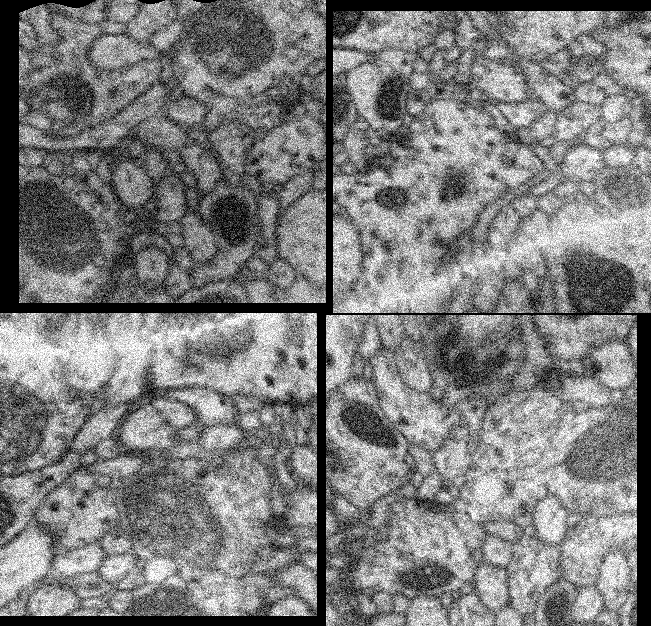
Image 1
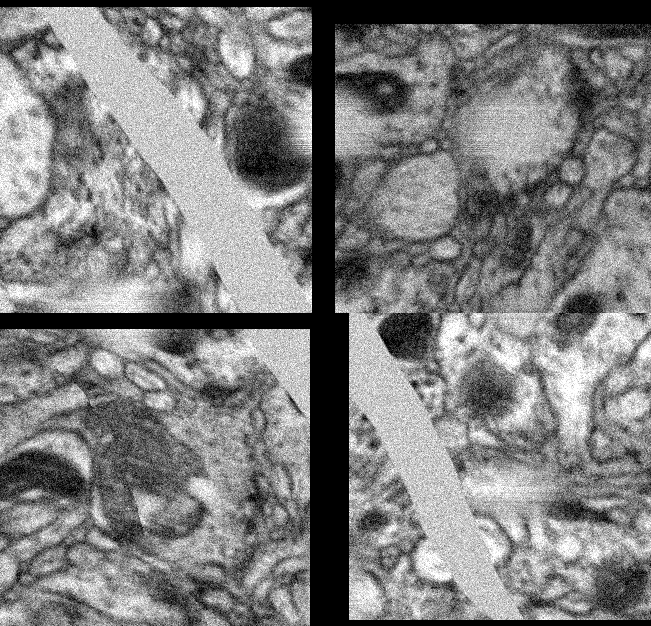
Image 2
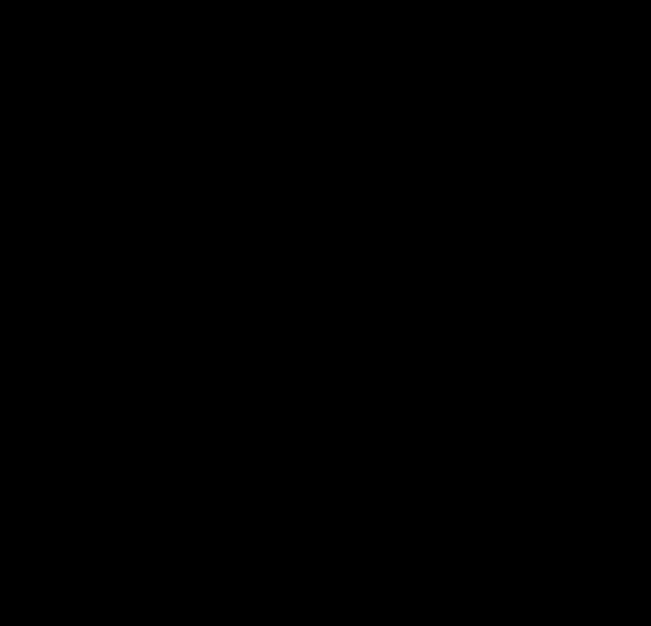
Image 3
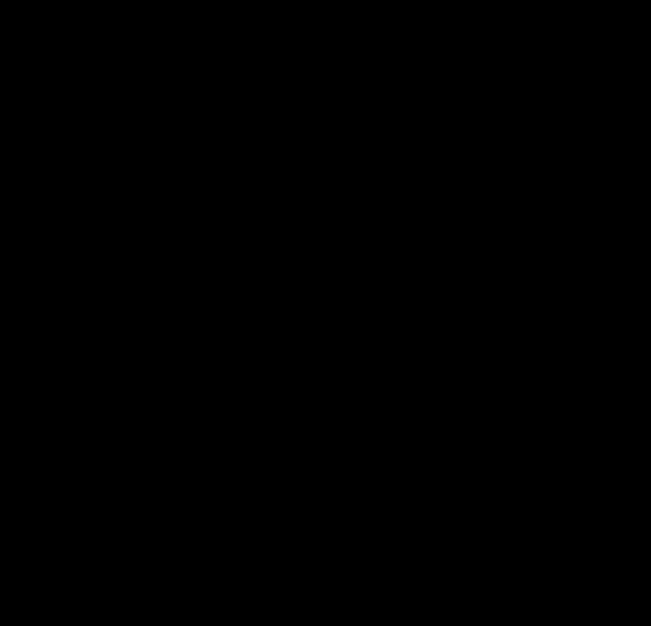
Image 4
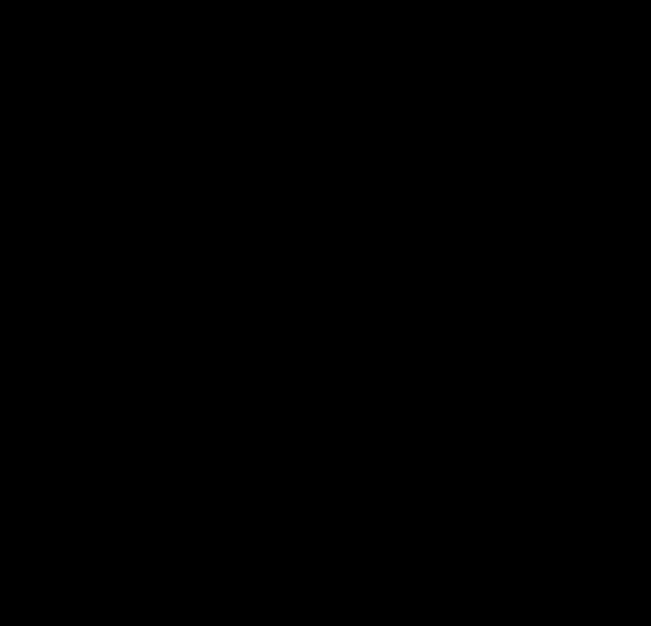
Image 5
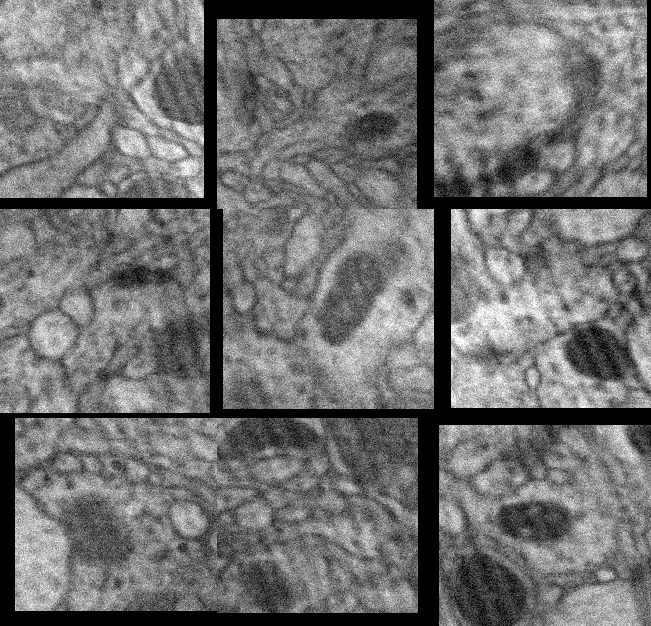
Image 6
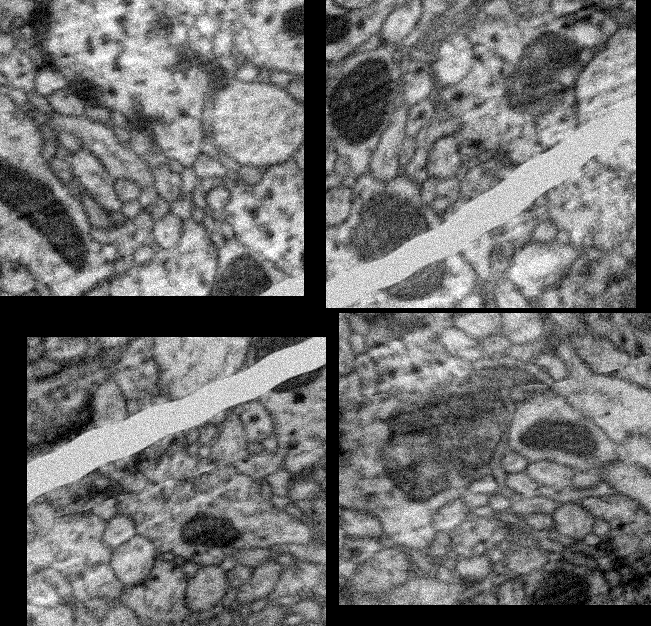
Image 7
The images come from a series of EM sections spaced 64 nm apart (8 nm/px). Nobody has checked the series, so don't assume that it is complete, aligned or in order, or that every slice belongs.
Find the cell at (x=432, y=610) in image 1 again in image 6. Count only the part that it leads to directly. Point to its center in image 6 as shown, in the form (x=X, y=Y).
(x=381, y=188)

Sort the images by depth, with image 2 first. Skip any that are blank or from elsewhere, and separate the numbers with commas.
2, 6, 7, 1

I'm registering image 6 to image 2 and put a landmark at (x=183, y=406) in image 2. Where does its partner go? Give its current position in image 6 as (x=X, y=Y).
(x=461, y=374)

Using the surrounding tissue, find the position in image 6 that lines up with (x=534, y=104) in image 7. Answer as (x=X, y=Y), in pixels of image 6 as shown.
(x=108, y=562)

